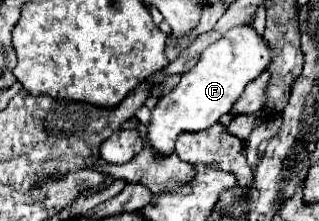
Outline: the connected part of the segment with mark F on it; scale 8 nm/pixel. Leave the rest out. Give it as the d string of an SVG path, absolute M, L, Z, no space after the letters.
M250 24L232 28L224 38L208 46L198 64L190 72L182 74L180 84L172 92L160 96L156 108L152 110L146 138L150 148L154 150L154 156L170 156L174 152L174 142L180 132L200 132L216 124L220 116L230 112L232 104L240 98L246 84L258 78L268 64L270 48Z

